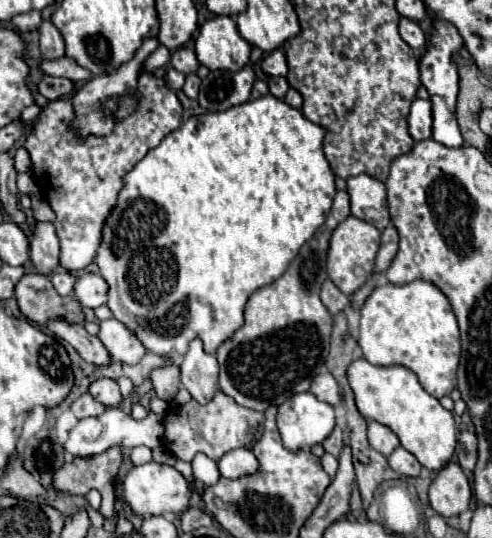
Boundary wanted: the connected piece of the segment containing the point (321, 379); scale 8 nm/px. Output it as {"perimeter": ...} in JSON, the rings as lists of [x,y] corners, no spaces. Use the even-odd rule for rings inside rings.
{"perimeter":[[[323,372],[323,374],[317,374],[311,382],[311,392],[321,400],[321,402],[327,402],[331,406],[337,406],[341,402],[341,394],[339,394],[339,384],[337,380],[329,374],[329,372]]]}

